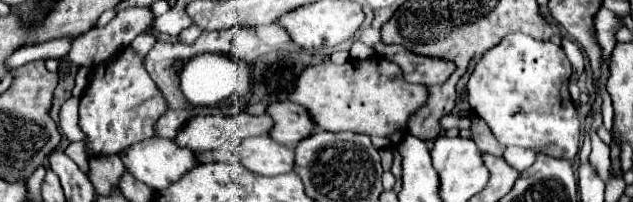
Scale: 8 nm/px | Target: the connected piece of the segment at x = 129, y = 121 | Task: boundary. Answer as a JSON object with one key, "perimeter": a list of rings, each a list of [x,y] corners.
{"perimeter":[[[131,49],[121,51],[107,63],[101,63],[91,73],[91,85],[79,103],[79,127],[87,141],[87,157],[103,157],[121,153],[127,145],[143,141],[153,135],[153,123],[167,109],[167,103],[143,69],[143,59],[133,55]]]}

